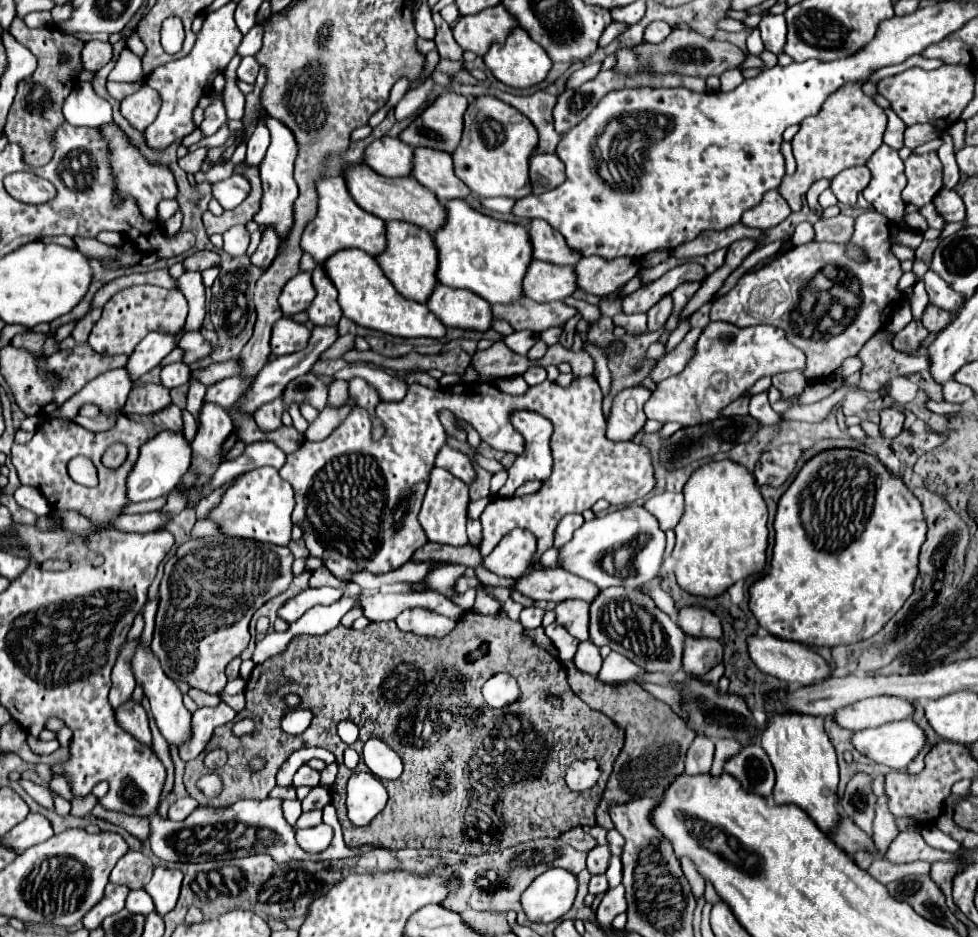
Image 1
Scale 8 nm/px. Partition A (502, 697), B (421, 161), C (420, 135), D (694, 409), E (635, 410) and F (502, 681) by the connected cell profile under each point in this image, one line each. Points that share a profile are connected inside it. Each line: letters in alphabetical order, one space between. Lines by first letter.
A F
B
C
D
E

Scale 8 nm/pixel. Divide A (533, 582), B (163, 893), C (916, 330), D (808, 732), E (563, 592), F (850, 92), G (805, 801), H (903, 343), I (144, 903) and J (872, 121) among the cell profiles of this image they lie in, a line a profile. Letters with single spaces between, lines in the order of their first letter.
A E
B
C H
D G
F J
I

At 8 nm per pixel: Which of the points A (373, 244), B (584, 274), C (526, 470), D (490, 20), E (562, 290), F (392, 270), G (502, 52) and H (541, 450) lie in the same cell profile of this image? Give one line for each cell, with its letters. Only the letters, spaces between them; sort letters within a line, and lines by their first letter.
A
B
C H
D
E
F
G

